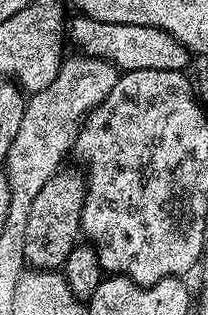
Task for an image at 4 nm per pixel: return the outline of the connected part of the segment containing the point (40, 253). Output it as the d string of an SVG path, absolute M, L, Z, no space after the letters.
M58 170L43 186L42 190L35 197L35 202L31 205L31 210L27 219L25 258L28 267L33 270L57 270L62 267L71 254L71 250L77 247L81 230L81 211L85 205L86 185L73 172Z

